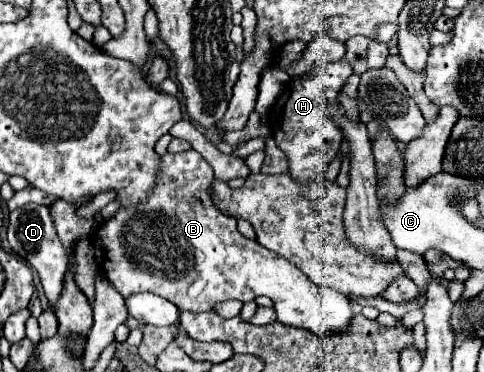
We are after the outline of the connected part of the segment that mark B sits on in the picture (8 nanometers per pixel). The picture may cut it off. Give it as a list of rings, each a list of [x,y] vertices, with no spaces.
[[[196,150],[180,154],[166,152],[164,156],[160,156],[156,186],[152,188],[152,194],[142,202],[144,210],[136,208],[120,210],[94,232],[92,246],[100,274],[104,274],[104,278],[124,298],[138,292],[152,292],[170,300],[180,310],[206,312],[212,310],[214,304],[218,304],[220,300],[232,298],[240,302],[250,302],[255,300],[256,296],[268,296],[276,306],[278,322],[286,326],[310,330],[320,338],[346,332],[354,318],[346,296],[332,288],[320,288],[314,282],[308,282],[308,278],[304,278],[304,274],[300,274],[296,266],[284,262],[284,258],[280,258],[278,254],[264,250],[256,240],[244,238],[236,230],[236,220],[224,216],[220,210],[216,210],[216,206],[212,206],[210,200],[212,178],[214,172],[210,164]]]

